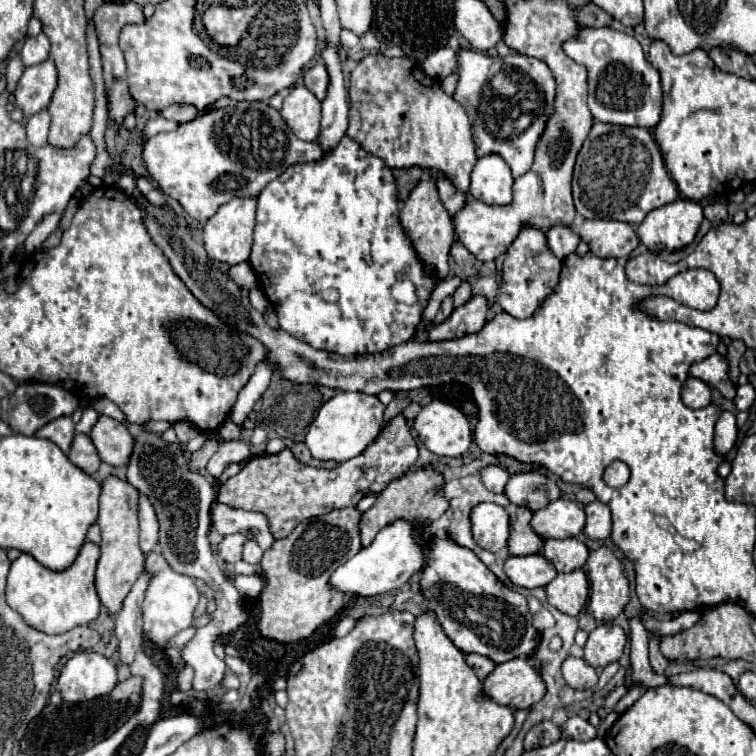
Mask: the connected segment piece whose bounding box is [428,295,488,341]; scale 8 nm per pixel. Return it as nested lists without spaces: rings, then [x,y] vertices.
[[[474,295],[464,307],[454,307],[452,315],[444,323],[434,325],[428,331],[428,339],[442,341],[442,339],[464,337],[464,333],[468,333],[468,335],[478,333],[484,327],[484,323],[488,321],[486,313],[488,313],[486,297]]]

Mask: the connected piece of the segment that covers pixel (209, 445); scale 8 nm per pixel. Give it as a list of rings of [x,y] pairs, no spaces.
[[[210,439],[210,441],[206,441],[206,445],[204,445],[200,451],[192,453],[192,457],[190,457],[190,467],[192,467],[192,471],[202,471],[202,469],[206,467],[208,459],[212,457],[212,453],[216,451],[216,447],[218,447],[218,441]]]

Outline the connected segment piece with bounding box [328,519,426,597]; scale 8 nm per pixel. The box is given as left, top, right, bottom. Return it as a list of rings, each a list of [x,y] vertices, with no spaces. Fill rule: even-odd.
[[[398,519],[396,523],[384,527],[372,545],[362,547],[352,559],[340,565],[328,579],[328,585],[344,595],[360,595],[360,597],[374,597],[388,593],[392,589],[402,587],[414,573],[424,567],[424,543],[420,535],[414,535],[414,523]]]

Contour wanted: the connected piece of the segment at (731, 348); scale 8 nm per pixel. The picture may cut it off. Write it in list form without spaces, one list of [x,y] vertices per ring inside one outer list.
[[[734,339],[730,345],[728,345],[728,361],[730,361],[730,377],[732,377],[732,381],[738,381],[738,375],[740,375],[740,371],[738,371],[738,361],[740,361],[740,357],[744,355],[744,351],[746,351],[746,345],[740,341],[740,339]]]

